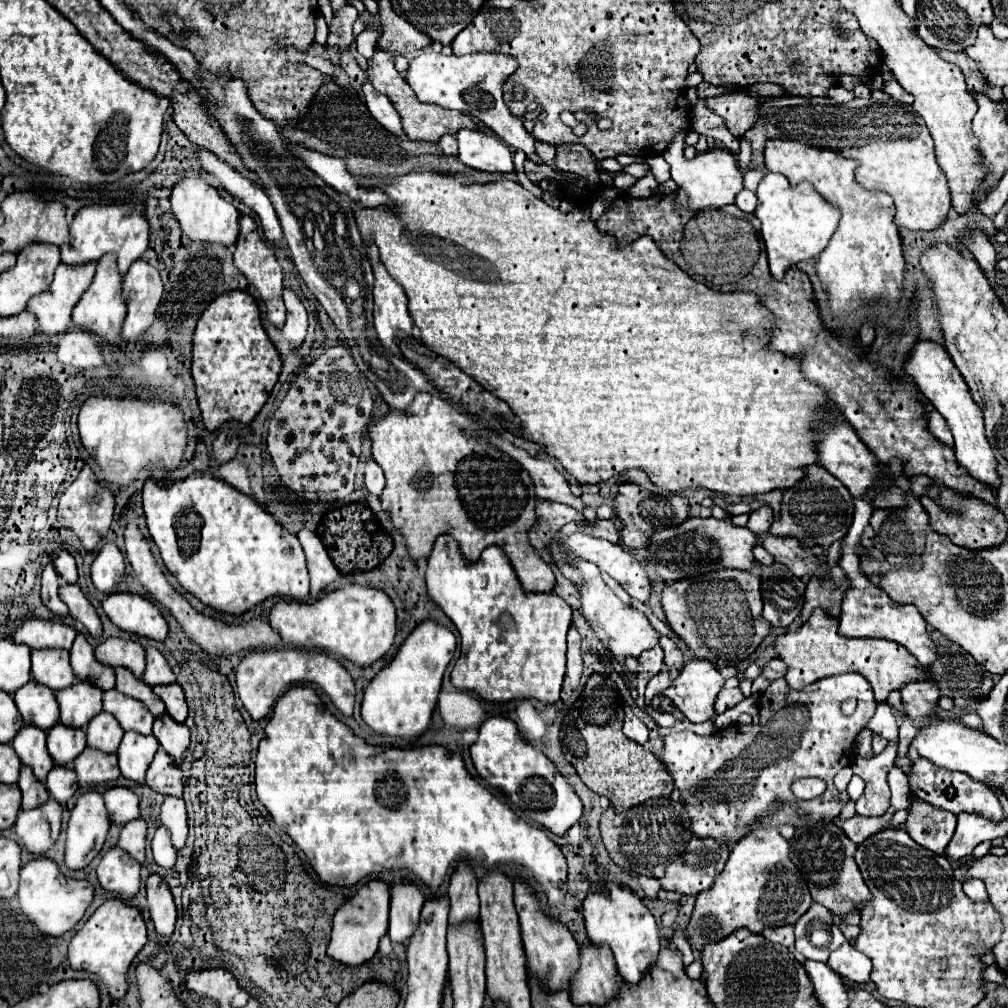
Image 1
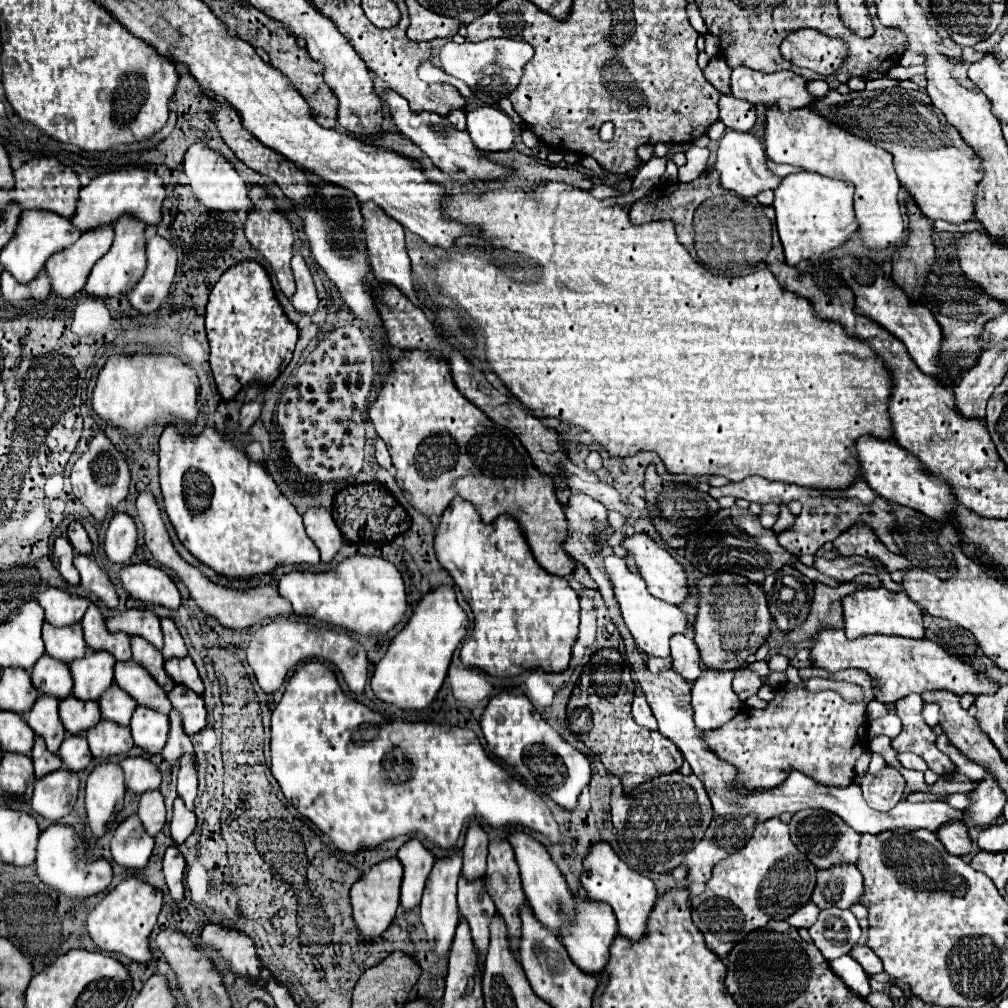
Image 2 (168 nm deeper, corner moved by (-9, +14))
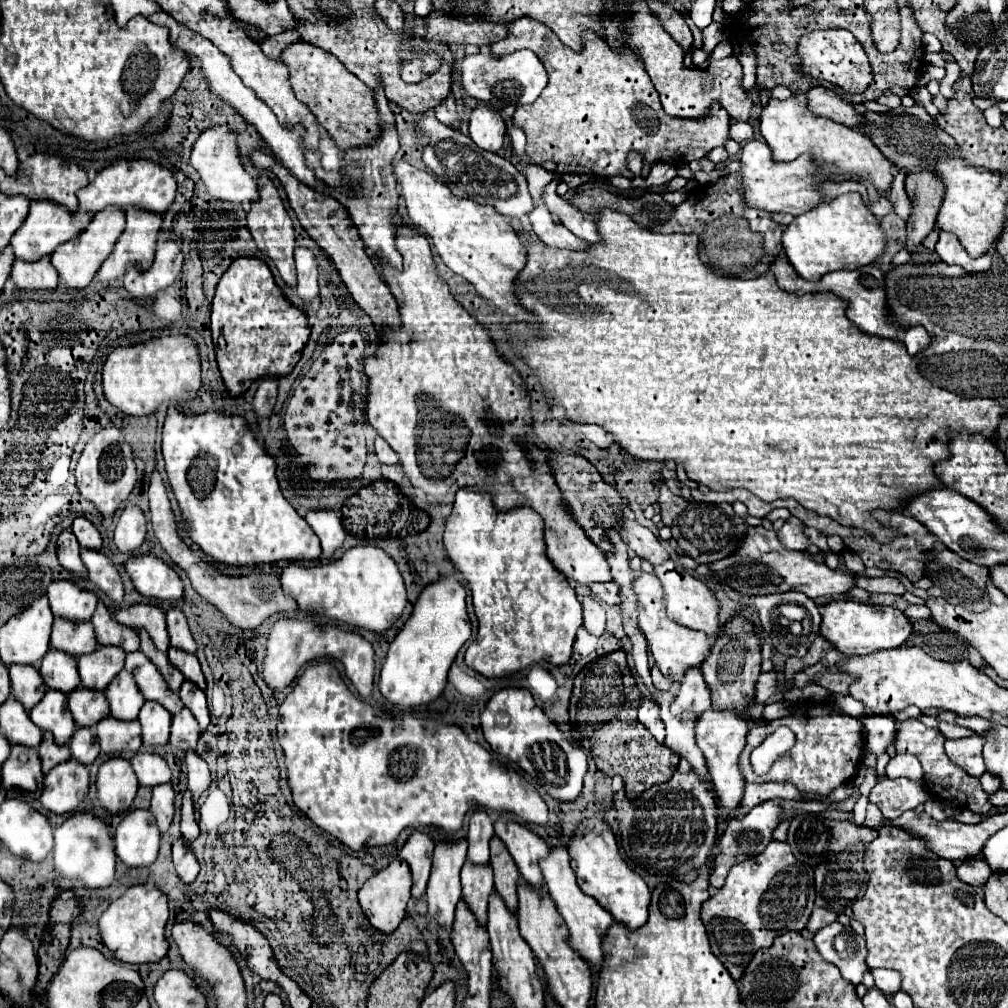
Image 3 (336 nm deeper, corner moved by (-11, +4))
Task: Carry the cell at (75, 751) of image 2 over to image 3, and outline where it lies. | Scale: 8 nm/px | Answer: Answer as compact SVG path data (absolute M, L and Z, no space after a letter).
M75 730L69 740L69 750L73 760L91 766L99 756L99 742L95 742L95 730Z

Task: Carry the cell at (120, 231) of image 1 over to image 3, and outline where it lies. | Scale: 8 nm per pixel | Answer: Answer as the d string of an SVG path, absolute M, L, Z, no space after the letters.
M119 160L113 166L101 170L91 184L87 184L83 190L77 192L77 198L79 198L79 208L85 210L89 216L95 216L107 206L117 206L121 210L135 206L153 214L163 214L171 206L175 190L177 184L167 168L161 168L147 160L133 160L133 162Z

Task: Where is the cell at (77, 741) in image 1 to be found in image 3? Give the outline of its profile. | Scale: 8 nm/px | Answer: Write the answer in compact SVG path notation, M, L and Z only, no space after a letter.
M77 688L69 694L69 710L79 728L91 728L109 716L105 694L91 694L91 690Z

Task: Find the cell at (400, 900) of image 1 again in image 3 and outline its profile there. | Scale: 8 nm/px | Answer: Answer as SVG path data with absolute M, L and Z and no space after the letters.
M413 832L405 846L399 852L399 858L409 864L411 876L413 876L413 888L411 896L413 900L419 900L425 894L425 886L431 872L431 858L433 858L433 840L427 834Z

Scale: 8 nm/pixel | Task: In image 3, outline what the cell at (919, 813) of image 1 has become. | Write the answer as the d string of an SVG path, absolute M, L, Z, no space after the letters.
M967 858L965 862L961 862L957 866L957 876L971 884L971 886L981 886L991 874L991 868L987 866L987 862L983 862L983 858Z

